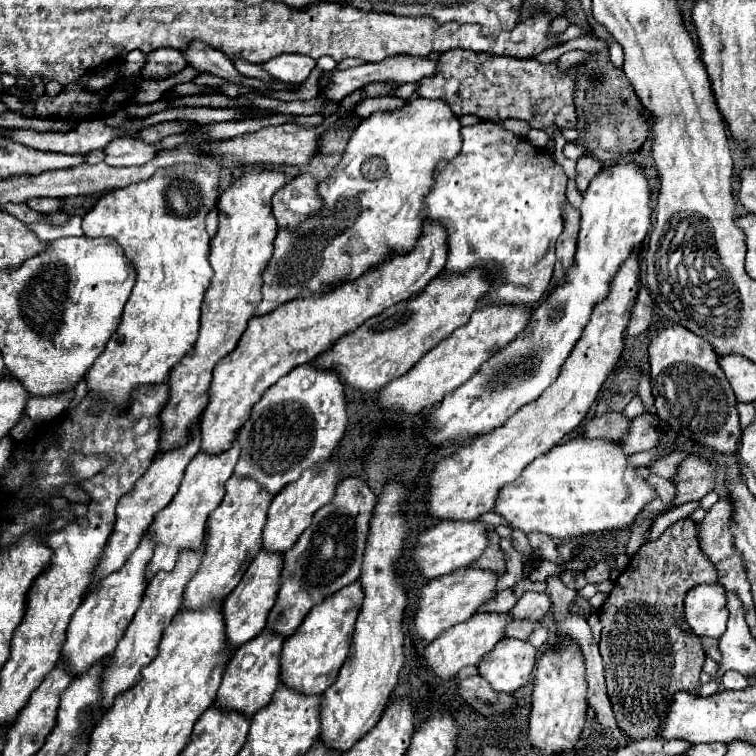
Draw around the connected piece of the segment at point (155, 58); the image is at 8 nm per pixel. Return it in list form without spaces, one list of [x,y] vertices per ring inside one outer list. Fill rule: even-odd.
[[[162,48],[162,50],[154,50],[152,54],[146,56],[142,74],[148,80],[162,80],[162,78],[168,78],[170,74],[180,72],[186,66],[188,66],[188,62],[182,58],[182,54],[178,50]]]

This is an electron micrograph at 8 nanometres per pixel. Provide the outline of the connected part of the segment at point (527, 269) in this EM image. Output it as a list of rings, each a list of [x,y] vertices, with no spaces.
[[[480,122],[476,126],[468,126],[468,128],[462,128],[462,138],[464,138],[464,144],[462,144],[462,150],[460,154],[448,162],[448,164],[440,164],[438,166],[438,174],[436,174],[436,184],[430,192],[430,196],[426,196],[426,208],[428,208],[428,216],[430,220],[436,220],[440,222],[446,230],[448,230],[448,262],[446,262],[446,268],[444,268],[444,274],[454,274],[454,272],[464,272],[464,270],[470,270],[470,268],[476,268],[476,266],[492,266],[492,270],[496,272],[496,282],[498,286],[486,294],[486,298],[480,302],[480,306],[486,306],[486,304],[536,304],[542,300],[544,292],[548,290],[550,286],[550,280],[552,280],[552,270],[554,270],[554,252],[556,252],[556,240],[558,236],[562,234],[564,230],[564,214],[562,210],[566,208],[568,200],[566,200],[566,184],[568,184],[568,176],[564,174],[562,166],[556,164],[550,154],[546,154],[544,150],[532,146],[526,138],[520,138],[516,134],[512,134],[510,130],[502,128],[500,124],[496,122]]]

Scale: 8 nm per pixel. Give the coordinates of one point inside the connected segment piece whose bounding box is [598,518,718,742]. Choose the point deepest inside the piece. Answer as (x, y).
(648, 657)

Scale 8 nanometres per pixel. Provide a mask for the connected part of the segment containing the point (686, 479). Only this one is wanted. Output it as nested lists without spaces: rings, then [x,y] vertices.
[[[690,454],[680,464],[676,476],[676,498],[672,504],[680,506],[684,502],[702,500],[708,492],[714,490],[714,484],[716,484],[716,466],[710,460]]]

